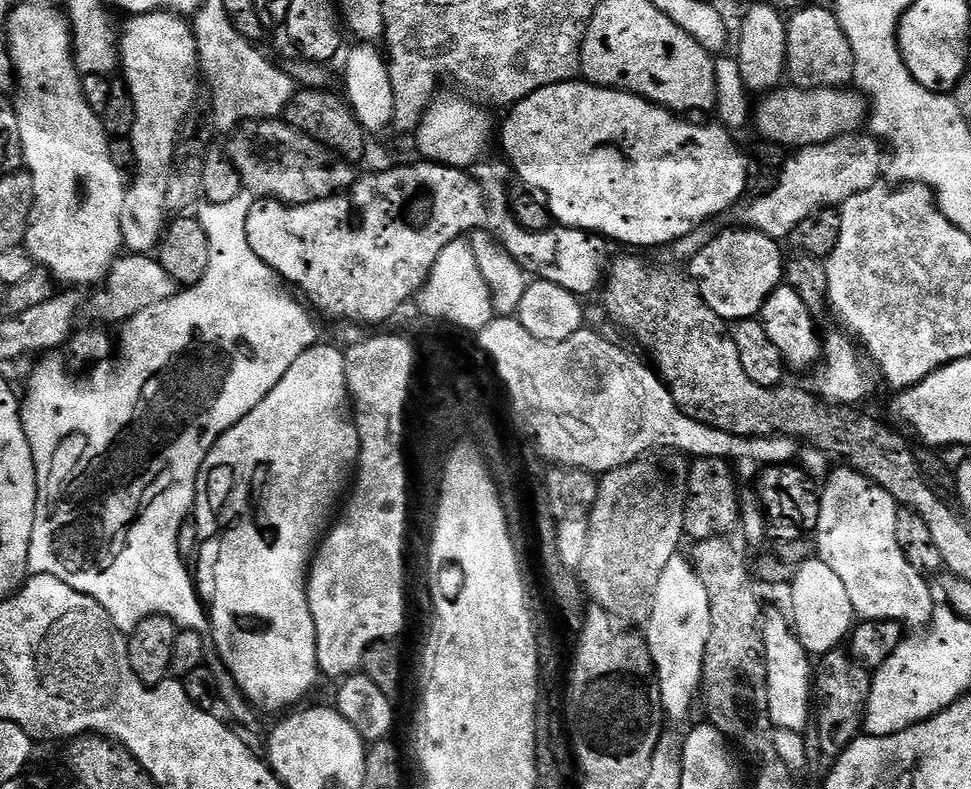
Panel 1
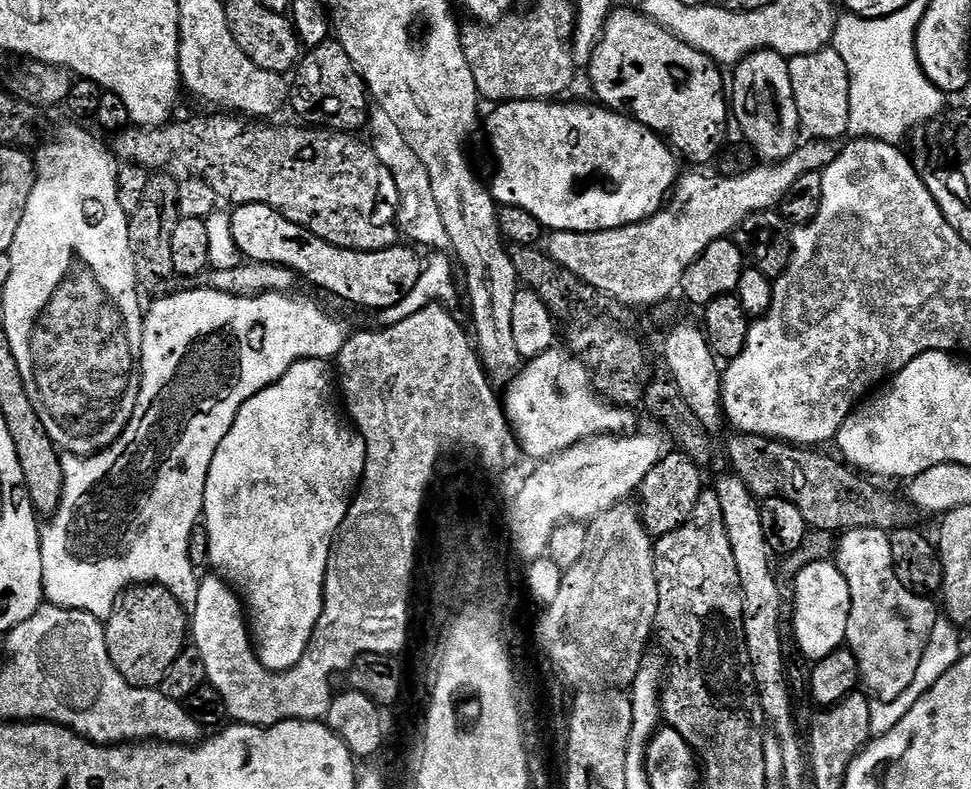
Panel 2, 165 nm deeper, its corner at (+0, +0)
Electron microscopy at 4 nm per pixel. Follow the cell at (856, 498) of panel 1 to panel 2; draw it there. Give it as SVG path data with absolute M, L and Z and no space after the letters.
M855 528L843 533L834 563L846 578L846 586L850 586L852 605L846 644L858 658L863 687L880 702L898 698L914 682L914 674L918 674L922 654L936 625L938 613L933 601L916 596L902 586L890 554L890 535L881 528Z

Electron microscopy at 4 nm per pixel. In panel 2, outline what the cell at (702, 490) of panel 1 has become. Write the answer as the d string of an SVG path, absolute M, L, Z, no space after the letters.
M682 450L669 451L656 465L650 474L640 483L638 512L644 525L653 537L659 538L681 528L692 517L698 506L698 498L706 491L704 484L705 469L691 460Z

